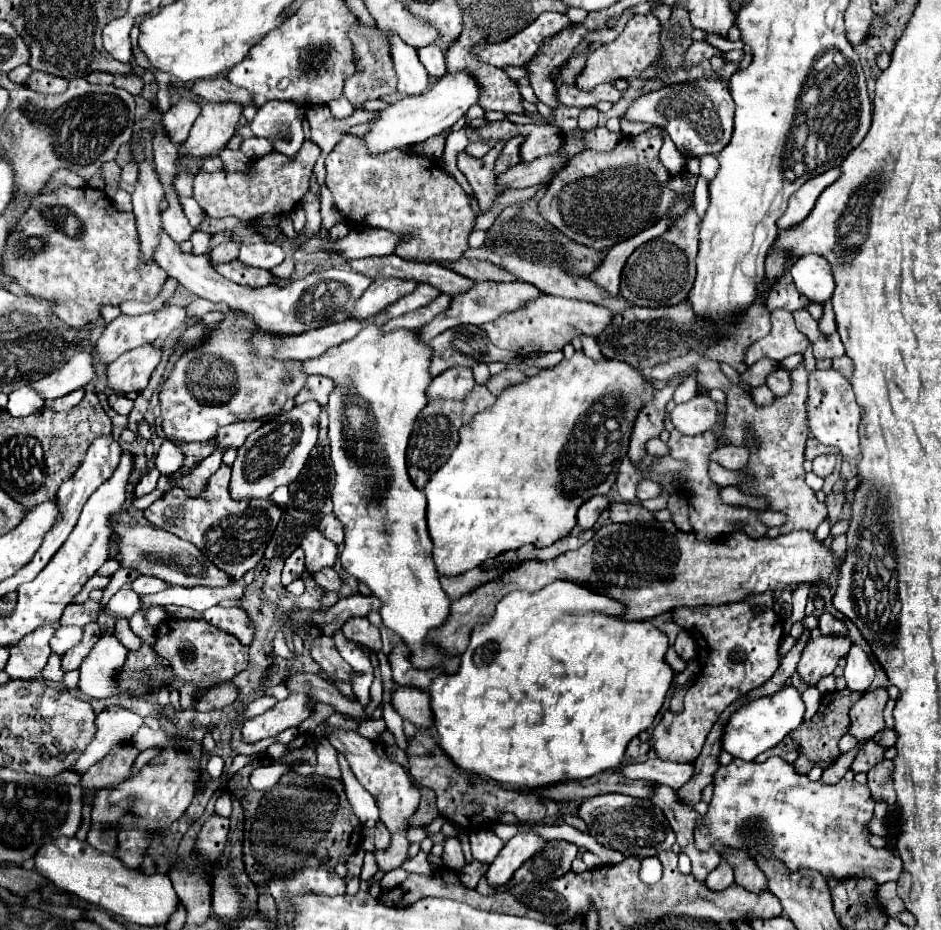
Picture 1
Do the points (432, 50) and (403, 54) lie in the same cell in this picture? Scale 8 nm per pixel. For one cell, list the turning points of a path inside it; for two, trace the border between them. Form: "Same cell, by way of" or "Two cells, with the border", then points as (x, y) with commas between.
Two cells, with the border (417, 50), (419, 61), (421, 61), (423, 67), (425, 67), (425, 69), (427, 70), (427, 73), (429, 74), (429, 77), (432, 81)

